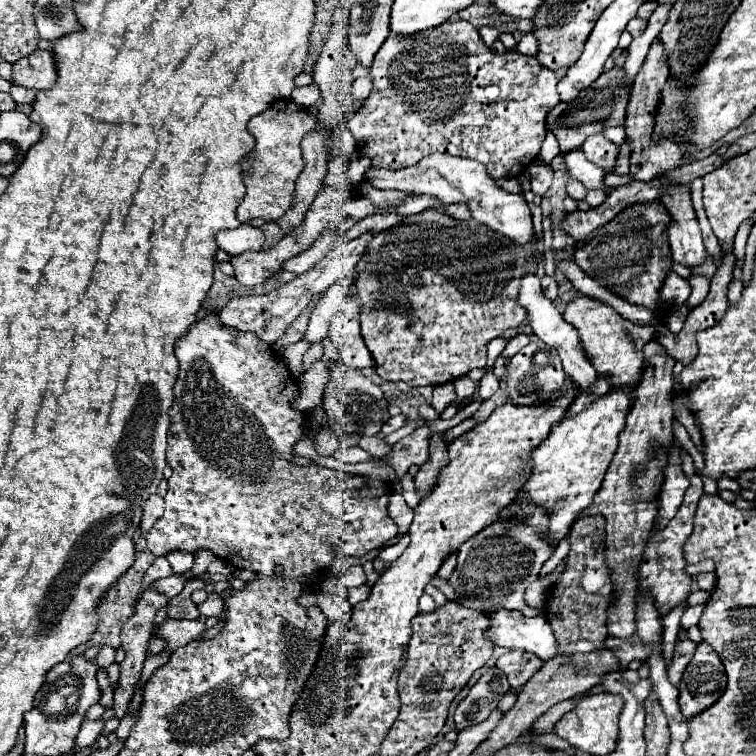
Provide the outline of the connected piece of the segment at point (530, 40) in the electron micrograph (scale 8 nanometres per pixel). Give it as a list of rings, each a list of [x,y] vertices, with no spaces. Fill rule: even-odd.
[[[530,33],[525,34],[516,45],[516,50],[524,55],[535,56],[535,53],[537,53],[537,39]]]

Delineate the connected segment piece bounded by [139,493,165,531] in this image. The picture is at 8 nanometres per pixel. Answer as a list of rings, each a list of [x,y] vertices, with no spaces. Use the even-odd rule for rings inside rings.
[[[151,495],[149,499],[147,499],[147,503],[145,503],[145,507],[143,507],[143,517],[141,517],[141,525],[139,525],[139,529],[141,531],[149,531],[151,527],[153,527],[153,523],[163,515],[163,511],[165,511],[165,501],[163,501],[163,497],[161,495]]]

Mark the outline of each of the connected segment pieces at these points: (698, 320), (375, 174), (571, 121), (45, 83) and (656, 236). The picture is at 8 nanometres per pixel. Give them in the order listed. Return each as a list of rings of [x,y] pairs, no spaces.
[[[723,255],[723,263],[717,269],[717,273],[711,279],[711,289],[707,299],[689,311],[683,329],[707,329],[711,325],[717,325],[723,315],[727,313],[727,285],[731,283],[733,275],[733,265],[735,265],[735,255]]]
[[[431,153],[423,157],[417,165],[397,169],[397,171],[367,171],[365,179],[371,181],[371,185],[379,189],[397,189],[397,191],[409,191],[417,195],[433,195],[441,203],[465,203],[473,215],[475,221],[483,223],[485,227],[507,235],[517,247],[523,251],[531,249],[533,245],[533,223],[531,223],[531,211],[527,207],[527,201],[523,195],[513,195],[503,191],[495,179],[491,179],[485,173],[485,167],[477,161],[469,161],[463,157],[453,157],[445,153]]]
[[[611,69],[611,71],[601,73],[601,77],[591,87],[581,91],[579,97],[575,97],[573,101],[567,101],[567,103],[561,101],[559,105],[555,105],[551,109],[547,121],[549,121],[549,131],[559,141],[561,153],[569,153],[569,151],[581,147],[587,137],[597,135],[607,127],[621,125],[625,119],[627,99],[629,99],[629,91],[625,89],[623,69]]]
[[[37,49],[13,63],[13,83],[35,91],[53,87],[57,81],[57,61],[53,51]]]
[[[659,201],[653,203],[633,203],[629,207],[625,207],[615,221],[623,221],[621,223],[621,231],[619,233],[607,233],[603,237],[593,237],[589,241],[585,241],[583,245],[575,245],[573,249],[573,261],[595,281],[599,281],[599,285],[603,285],[605,289],[609,289],[611,293],[619,293],[627,303],[645,307],[645,309],[659,309],[665,307],[665,301],[661,299],[661,287],[663,281],[667,279],[667,275],[671,273],[673,267],[673,259],[671,259],[671,249],[669,249],[669,235],[667,235],[667,227],[669,227],[669,217],[663,219],[663,213],[669,213]]]

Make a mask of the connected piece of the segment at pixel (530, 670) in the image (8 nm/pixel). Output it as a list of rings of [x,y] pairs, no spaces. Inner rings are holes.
[[[507,651],[497,659],[497,667],[507,675],[511,689],[519,691],[525,681],[529,681],[529,675],[533,675],[543,663],[533,657],[533,653],[525,651]]]

